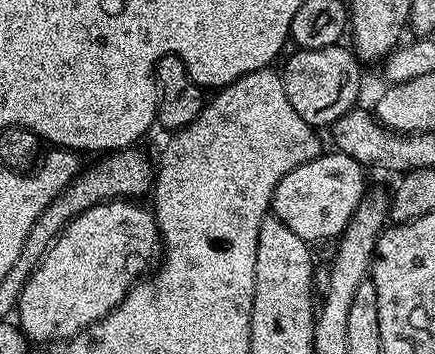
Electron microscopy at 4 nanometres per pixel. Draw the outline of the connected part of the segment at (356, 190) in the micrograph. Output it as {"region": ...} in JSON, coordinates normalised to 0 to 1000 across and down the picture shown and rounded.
{"region":[[[779,429],[738,432],[733,446],[713,452],[685,475],[676,475],[630,531],[621,573],[623,602],[676,667],[697,684],[724,689],[743,672],[779,675],[782,658],[795,644],[805,610],[814,610],[814,588],[823,588],[841,545],[837,525],[839,472],[823,452]]]}

